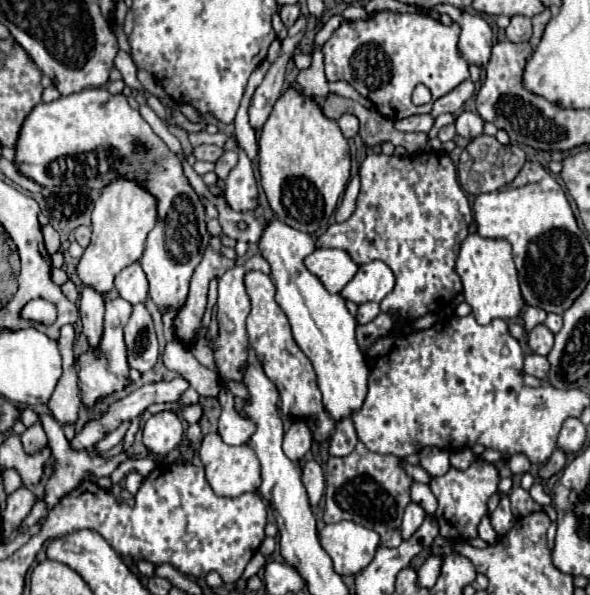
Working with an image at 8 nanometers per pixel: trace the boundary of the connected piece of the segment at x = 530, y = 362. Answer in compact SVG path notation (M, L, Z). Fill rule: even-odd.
M527 353L525 355L525 365L523 365L523 371L533 375L533 377L539 377L541 381L547 381L547 373L549 373L549 361L547 357L543 355L537 355L537 353Z

